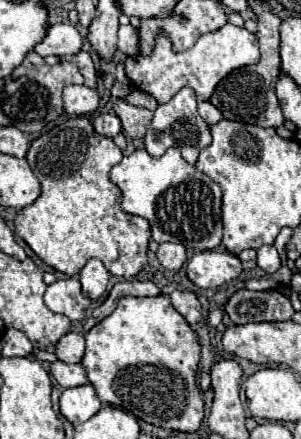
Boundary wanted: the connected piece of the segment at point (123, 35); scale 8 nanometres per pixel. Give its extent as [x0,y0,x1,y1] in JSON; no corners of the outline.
[117,26,139,56]

